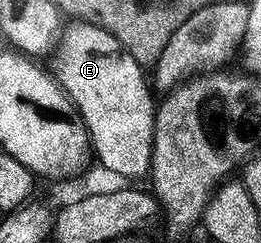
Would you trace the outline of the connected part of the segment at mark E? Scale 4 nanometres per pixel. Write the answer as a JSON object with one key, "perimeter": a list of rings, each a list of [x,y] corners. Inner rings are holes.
{"perimeter":[[[73,21],[64,26],[63,36],[59,42],[60,53],[62,61],[57,65],[56,80],[77,108],[77,113],[85,122],[85,128],[89,130],[91,149],[96,160],[98,157],[103,168],[110,169],[121,177],[145,177],[150,172],[152,163],[155,112],[155,97],[153,101],[152,95],[149,94],[151,85],[147,80],[146,70],[122,48],[115,35],[99,25],[92,25],[86,21]]]}

